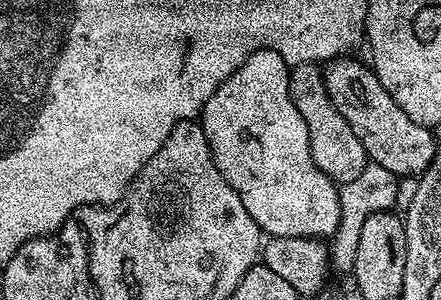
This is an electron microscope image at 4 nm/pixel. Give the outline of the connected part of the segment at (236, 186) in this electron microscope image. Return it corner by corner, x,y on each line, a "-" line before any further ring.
266,50
254,52
228,80
212,94
210,101
206,101
202,112
202,126
206,133
206,141
210,145
210,153
218,165
222,177
226,177
226,181
232,186
234,193
238,193
242,197
242,205
246,205
246,213
250,213
250,217
254,217
254,221
260,226
261,232
263,232
265,236
323,240
325,238
324,235
327,235
327,237
334,236
339,227
339,190
334,180
330,177
326,177
326,173
322,173
318,169
318,165
314,165
312,154
310,153
310,133
306,129
306,121
302,121
302,113
298,113
298,105
294,105
294,101
290,97
290,89
288,88
289,70
289,63
278,53

